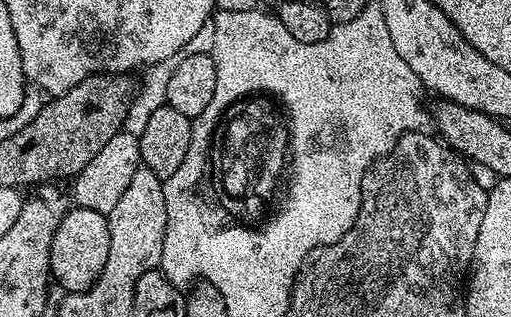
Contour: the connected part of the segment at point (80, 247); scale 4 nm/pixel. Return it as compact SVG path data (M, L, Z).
M72 207L65 212L58 223L58 231L54 231L54 239L50 243L50 277L61 285L64 293L84 293L102 275L102 267L106 267L106 255L110 255L110 227L105 214L96 209Z

